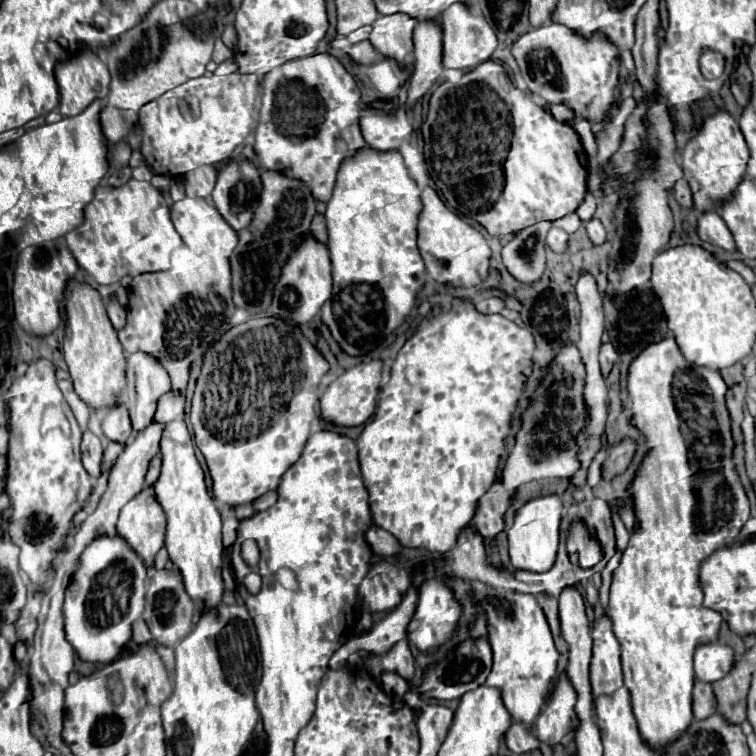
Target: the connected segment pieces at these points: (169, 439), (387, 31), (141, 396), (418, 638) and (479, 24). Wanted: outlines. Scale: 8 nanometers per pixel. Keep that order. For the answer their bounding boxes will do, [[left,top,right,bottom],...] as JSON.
[[155,420,223,606],[369,12,417,64],[123,352,171,430],[409,578,461,652],[439,4,497,70]]

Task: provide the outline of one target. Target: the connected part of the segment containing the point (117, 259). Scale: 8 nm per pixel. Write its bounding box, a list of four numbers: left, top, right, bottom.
[65,178,181,284]

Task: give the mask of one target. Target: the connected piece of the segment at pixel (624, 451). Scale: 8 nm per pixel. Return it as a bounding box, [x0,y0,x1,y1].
[601,440,633,480]

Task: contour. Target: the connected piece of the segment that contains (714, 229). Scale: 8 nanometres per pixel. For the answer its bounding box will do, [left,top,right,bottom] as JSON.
[697,212,735,252]

